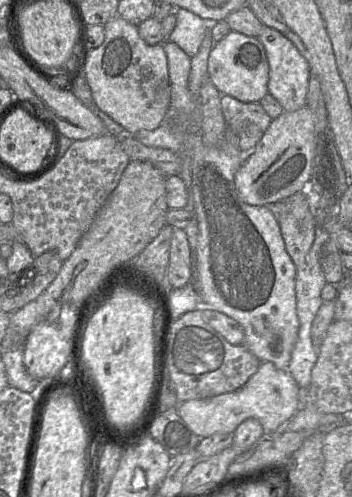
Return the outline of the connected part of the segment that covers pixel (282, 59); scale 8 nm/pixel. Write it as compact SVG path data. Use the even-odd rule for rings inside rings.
M264 25L257 39L265 49L269 65L268 94L281 104L284 112L293 112L306 106L310 78L307 60L288 38L274 28Z

